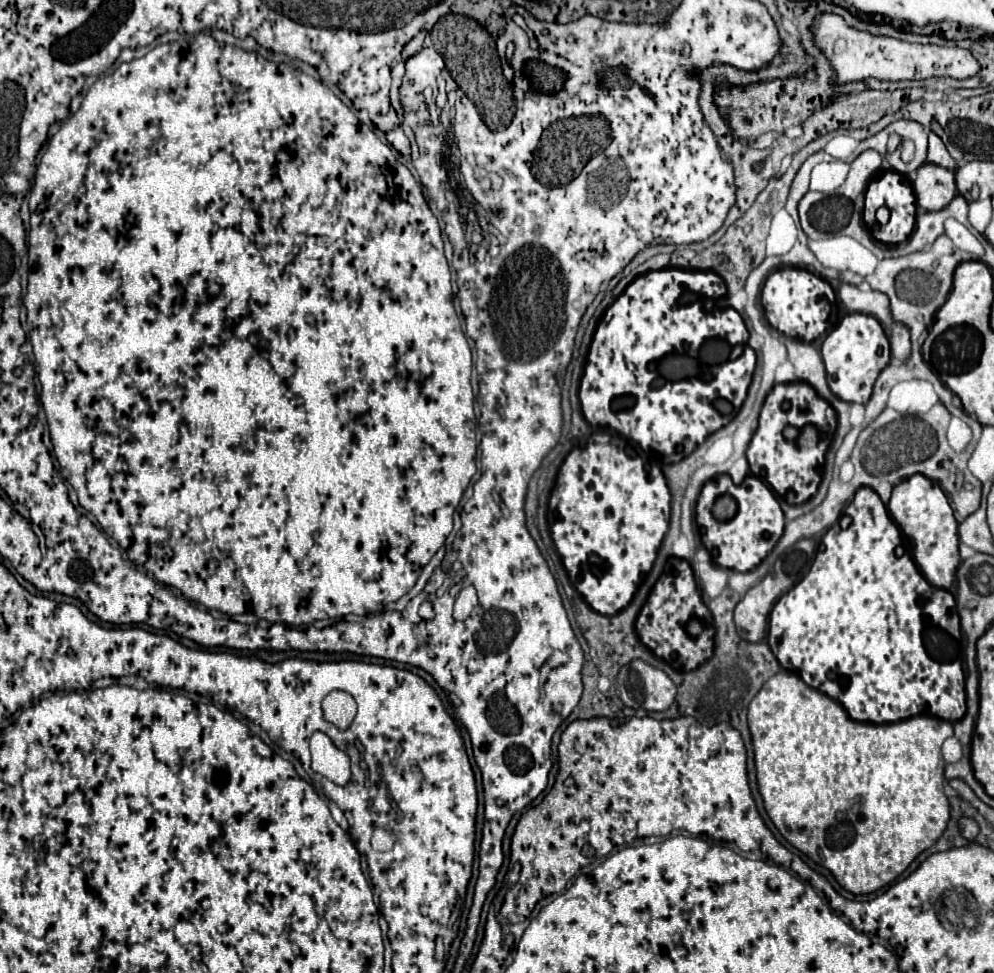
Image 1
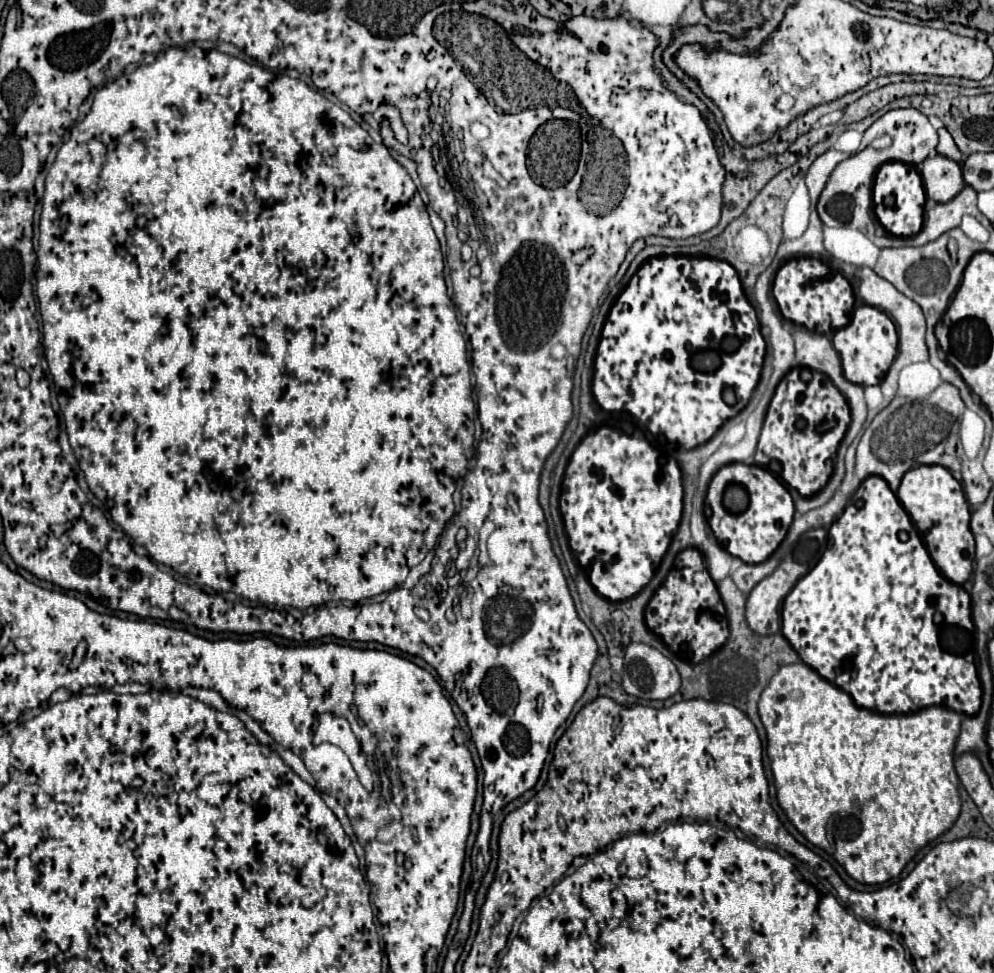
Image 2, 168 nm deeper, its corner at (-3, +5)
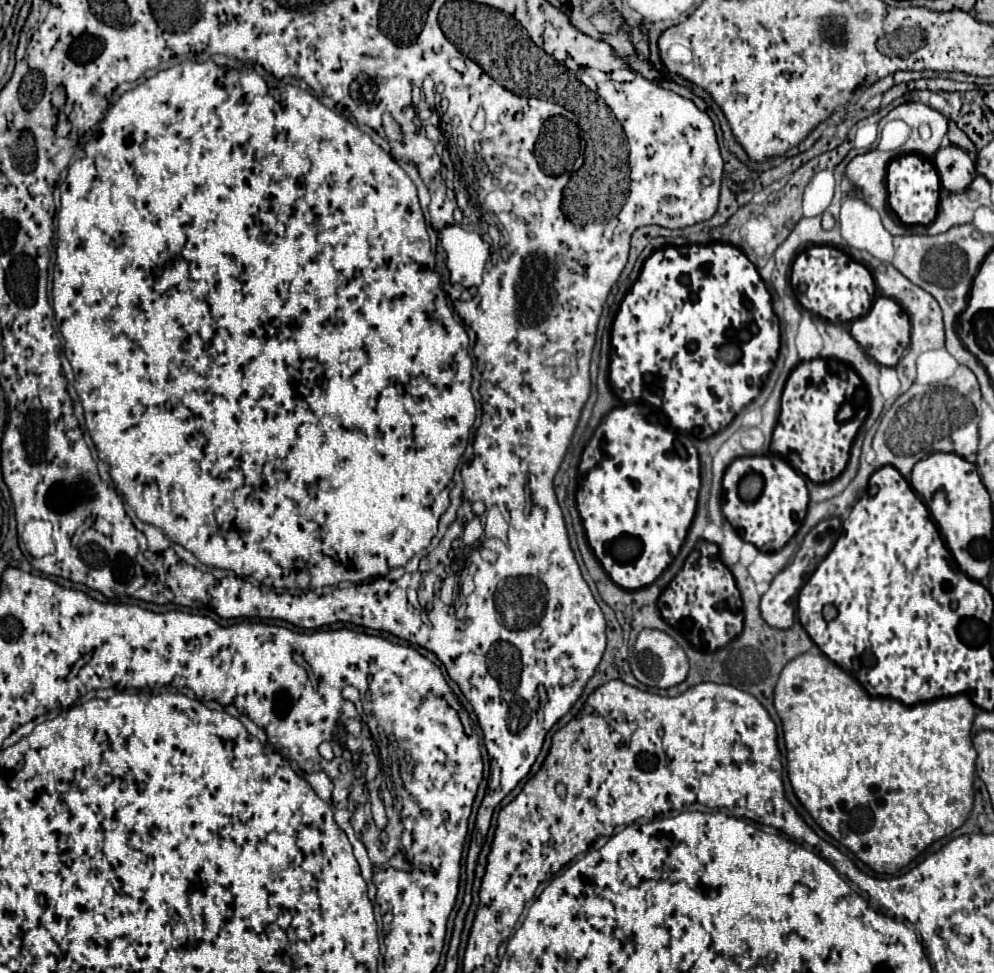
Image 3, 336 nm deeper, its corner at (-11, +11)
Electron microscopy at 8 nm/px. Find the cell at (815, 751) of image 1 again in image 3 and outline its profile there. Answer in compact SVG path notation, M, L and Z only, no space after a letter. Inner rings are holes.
M814 646L812 651L798 655L796 659L792 659L782 669L780 679L776 683L776 689L774 689L774 707L776 707L778 715L780 715L782 729L784 729L786 759L788 759L788 779L792 783L792 789L794 789L796 797L806 807L806 811L812 815L812 819L828 835L832 835L838 843L842 843L846 849L850 849L872 871L886 873L886 875L892 875L892 873L900 871L916 855L920 855L930 843L934 843L934 841L950 835L954 829L958 829L966 821L968 813L972 811L972 803L974 803L974 785L972 783L974 783L976 751L974 751L972 741L970 741L970 729L972 729L976 707L964 695L944 697L944 699L936 699L936 701L928 701L928 703L918 703L918 705L912 705L912 707L904 705L900 701L894 701L894 699L870 697L852 675L842 671L830 659L826 659L826 655L817 646Z

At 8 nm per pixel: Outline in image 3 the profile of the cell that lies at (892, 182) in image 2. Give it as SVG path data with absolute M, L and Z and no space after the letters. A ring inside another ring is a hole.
M914 153L896 157L888 167L886 187L888 187L888 203L904 225L930 225L934 221L938 211L940 179L928 157Z

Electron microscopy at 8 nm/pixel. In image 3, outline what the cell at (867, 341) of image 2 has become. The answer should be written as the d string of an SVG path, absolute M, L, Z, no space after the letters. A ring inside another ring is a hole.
M878 297L874 301L872 309L864 317L860 317L852 323L850 335L864 349L864 353L868 357L872 357L878 365L896 367L896 363L902 357L902 349L906 349L910 343L910 321L908 321L906 311L902 311L902 307L894 299Z

